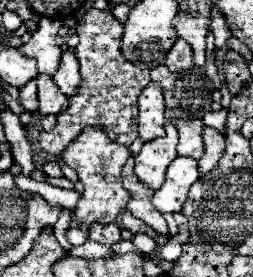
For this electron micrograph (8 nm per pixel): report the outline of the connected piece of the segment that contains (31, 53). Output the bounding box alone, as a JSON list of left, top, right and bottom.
[19,18,61,74]

